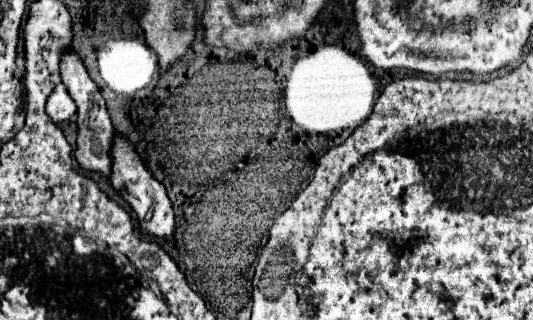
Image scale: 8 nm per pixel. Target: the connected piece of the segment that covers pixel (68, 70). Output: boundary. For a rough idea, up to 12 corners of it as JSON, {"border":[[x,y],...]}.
{"border":[[72,48],[60,76],[78,106],[76,160],[110,176],[114,126]]}

